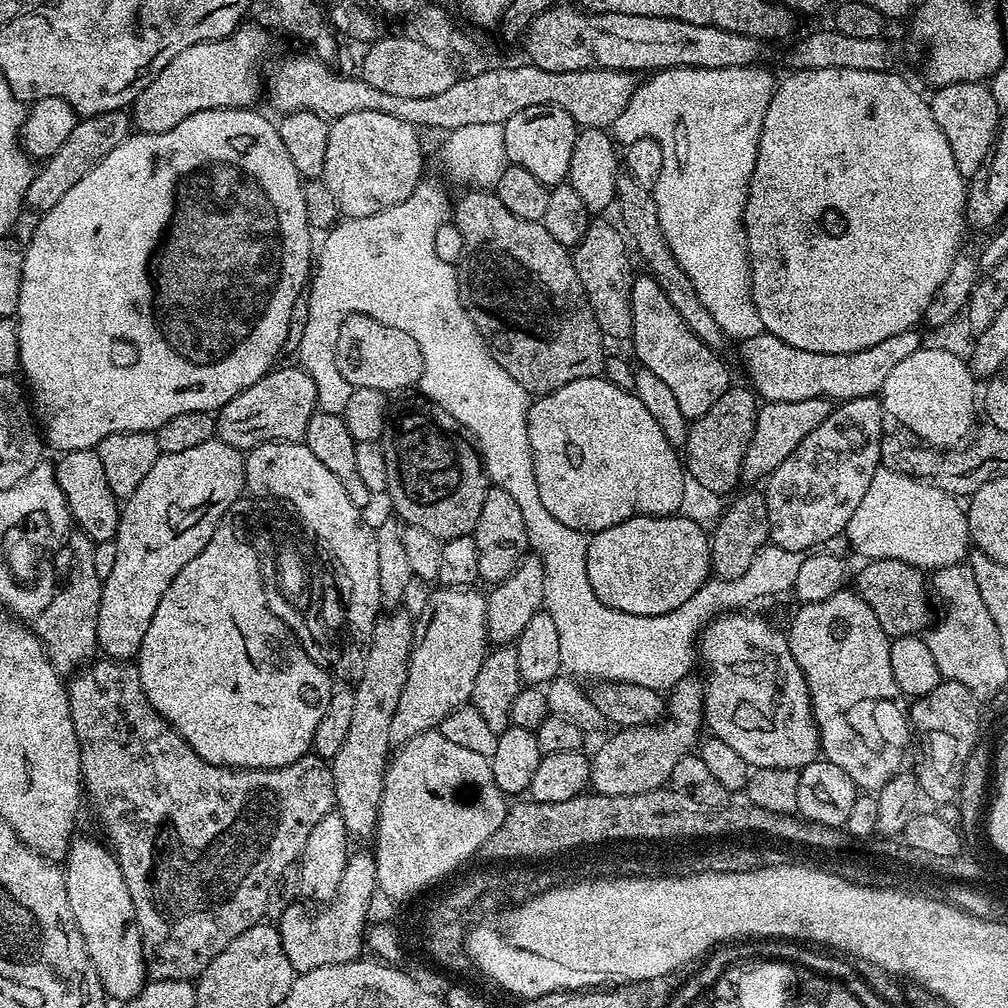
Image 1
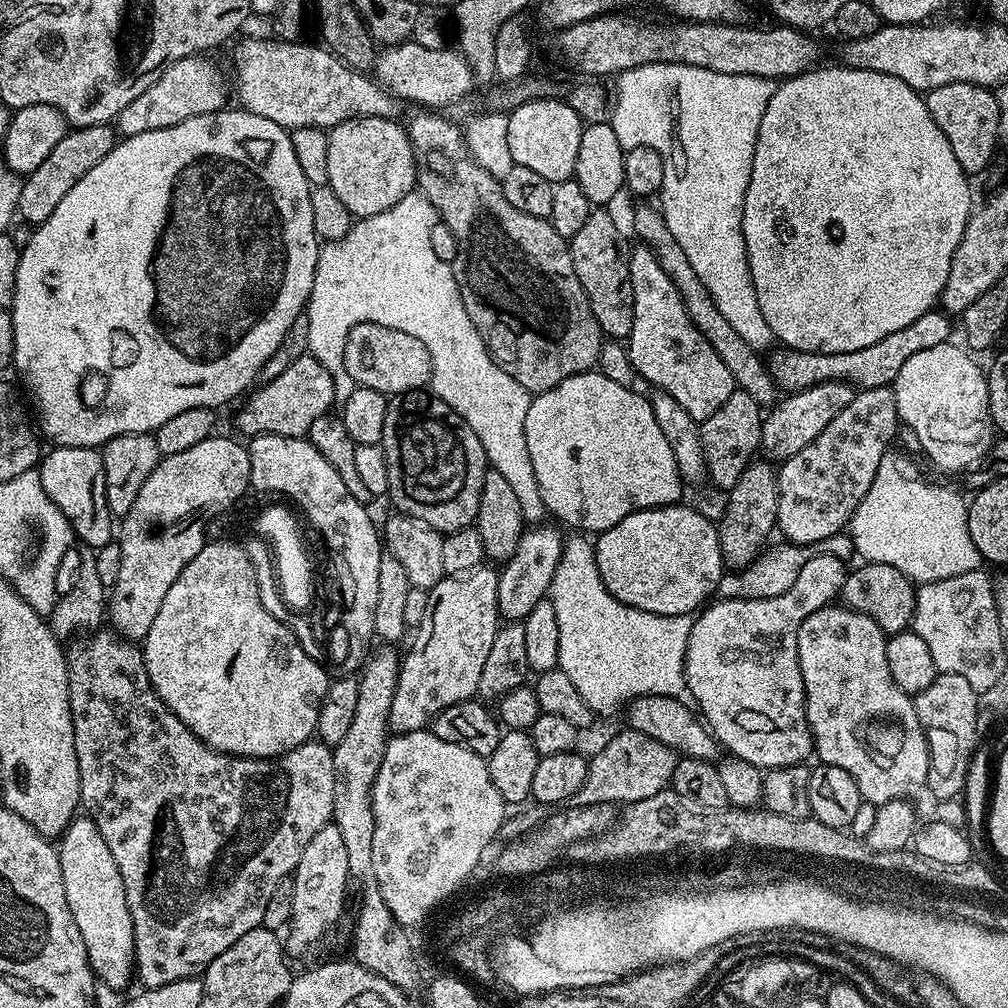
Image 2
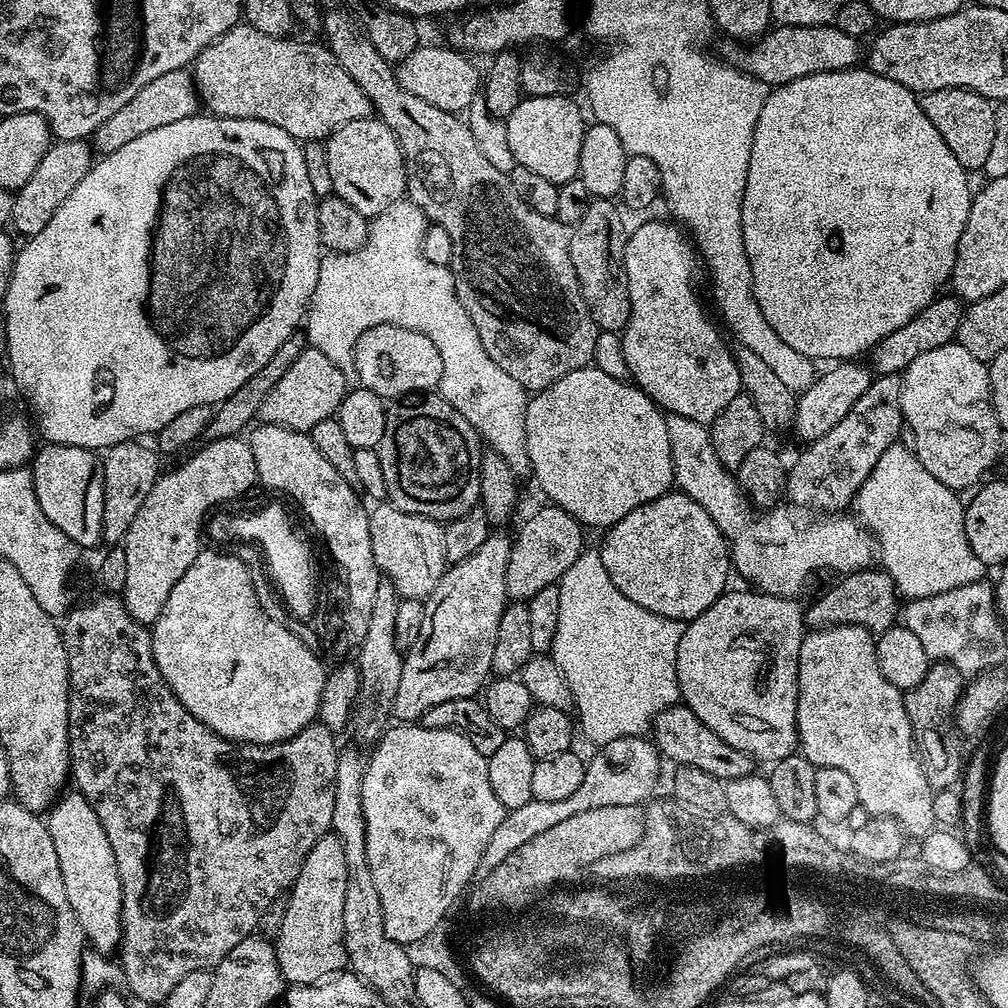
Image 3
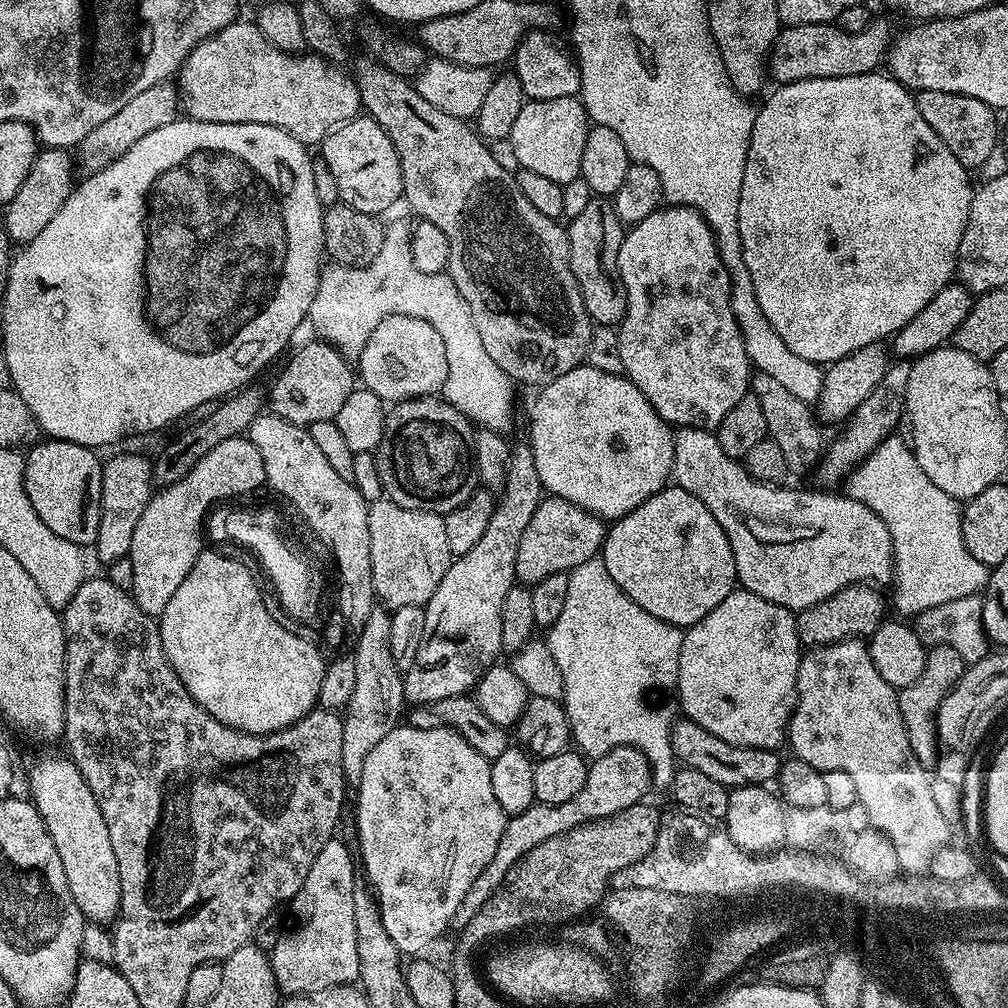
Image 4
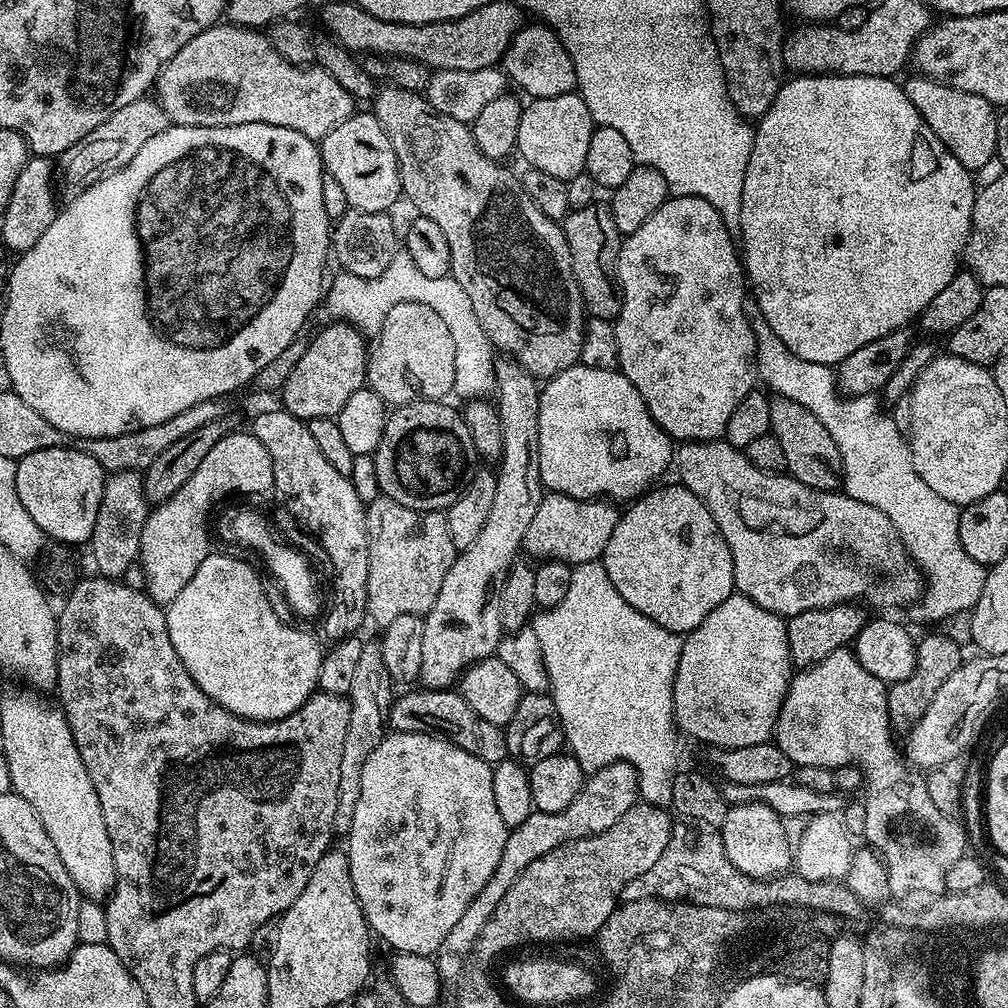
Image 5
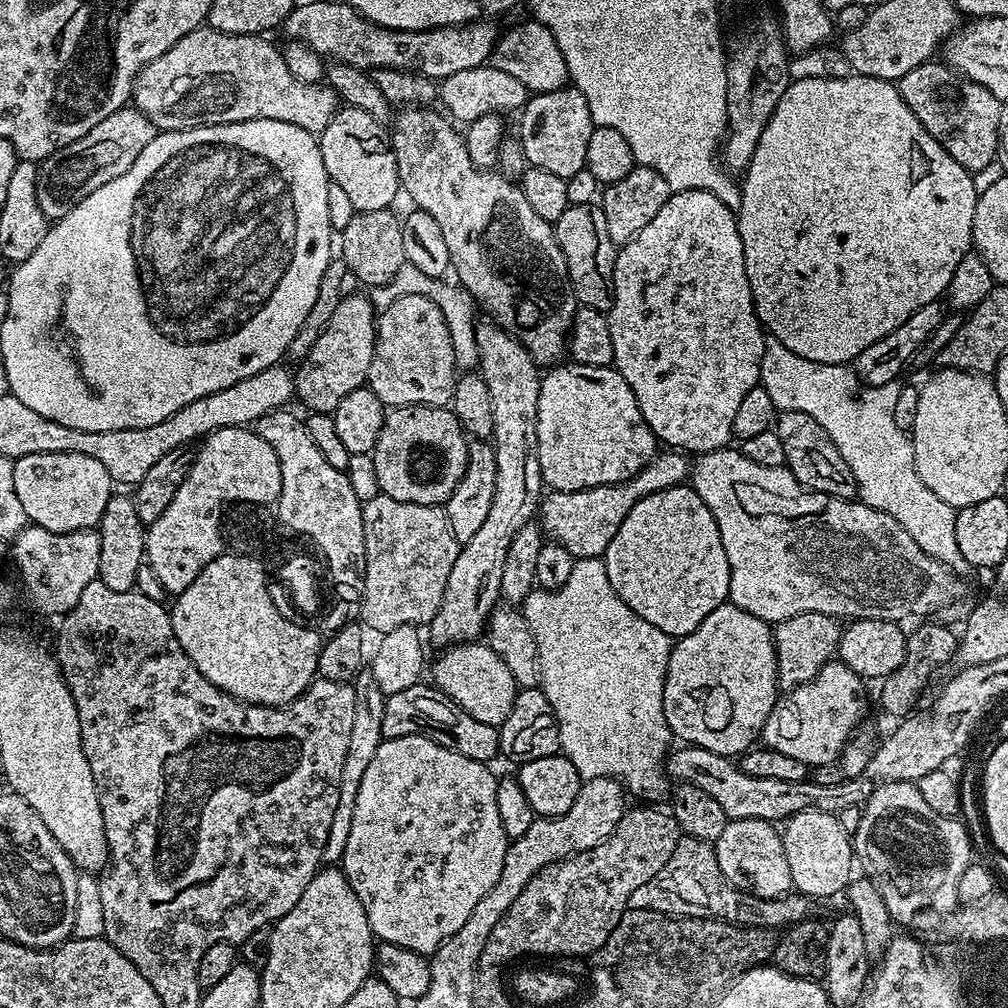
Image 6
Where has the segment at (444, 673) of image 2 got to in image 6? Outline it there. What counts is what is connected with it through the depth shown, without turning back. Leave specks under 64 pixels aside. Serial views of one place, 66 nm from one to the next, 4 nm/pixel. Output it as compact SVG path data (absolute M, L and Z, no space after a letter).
M495 322L487 323L477 323L476 341L480 354L478 371L483 376L486 386L490 386L490 402L494 406L494 430L490 437L496 449L496 465L498 466L498 474L494 482L494 502L490 502L487 517L481 528L474 533L474 538L470 538L470 542L461 544L458 558L454 558L454 567L450 569L450 582L446 582L446 594L430 623L432 640L440 644L439 646L476 642L485 635L488 616L500 600L502 566L506 566L506 550L510 550L510 542L514 542L514 534L518 534L522 526L533 521L542 499L542 491L540 492L542 481L538 462L538 394L542 372L534 357L526 350L526 346L522 346L522 342L518 342L505 328L498 327Z

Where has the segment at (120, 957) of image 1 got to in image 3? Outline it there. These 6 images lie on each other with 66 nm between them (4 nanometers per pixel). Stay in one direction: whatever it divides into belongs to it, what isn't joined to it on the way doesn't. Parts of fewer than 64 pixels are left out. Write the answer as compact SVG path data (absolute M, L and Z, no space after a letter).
M68 790L50 809L50 827L54 851L60 855L62 882L70 898L70 906L76 912L78 922L84 928L84 939L97 952L112 954L120 943L120 915L122 914L122 882L116 874L114 850L106 838L106 830L98 822L98 814L84 800L84 795Z

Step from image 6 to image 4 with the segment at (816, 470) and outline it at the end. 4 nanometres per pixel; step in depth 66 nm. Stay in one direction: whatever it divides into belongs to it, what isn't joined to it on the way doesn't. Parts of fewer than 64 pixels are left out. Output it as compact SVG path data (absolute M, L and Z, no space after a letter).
M756 372L750 381L750 395L758 398L758 406L762 406L762 414L766 417L767 439L778 442L782 449L782 458L786 458L789 469L817 467L826 448L826 439L820 433L821 425L811 403L790 394L779 382L774 382L770 374Z

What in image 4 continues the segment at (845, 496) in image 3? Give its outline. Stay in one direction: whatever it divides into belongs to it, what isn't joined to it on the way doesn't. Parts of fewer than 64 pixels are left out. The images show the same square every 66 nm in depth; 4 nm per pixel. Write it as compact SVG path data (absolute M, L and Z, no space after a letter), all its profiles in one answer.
M898 360L891 363L886 374L882 376L882 381L874 386L874 391L858 406L851 418L845 423L845 430L842 437L832 441L827 445L824 457L819 461L816 474L824 488L834 488L849 475L854 467L872 453L886 437L893 435L898 423L903 419L905 413L904 396L907 390L908 380L912 362L908 360Z

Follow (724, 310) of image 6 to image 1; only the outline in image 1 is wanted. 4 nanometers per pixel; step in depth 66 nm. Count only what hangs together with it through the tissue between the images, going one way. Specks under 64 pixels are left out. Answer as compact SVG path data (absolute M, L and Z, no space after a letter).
M651 274L643 275L637 275L632 282L634 330L630 347L636 351L636 356L640 359L639 363L648 368L650 374L654 374L657 378L662 378L662 382L666 382L668 389L674 393L674 399L677 400L684 416L695 418L706 414L706 410L710 410L710 406L714 406L714 402L718 402L718 398L722 398L724 391L730 387L728 368L720 361L721 357L704 345L690 330L690 326L686 326L686 322L682 322L678 310L674 310L670 298L666 298L662 286L658 286L654 277Z

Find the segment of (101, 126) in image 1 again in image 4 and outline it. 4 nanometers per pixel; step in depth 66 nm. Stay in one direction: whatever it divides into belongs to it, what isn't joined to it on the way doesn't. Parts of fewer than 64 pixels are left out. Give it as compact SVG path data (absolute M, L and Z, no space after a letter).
M44 148L37 151L34 166L30 166L30 174L26 174L26 182L18 186L18 194L3 209L4 224L3 231L17 245L29 244L42 230L46 230L46 225L62 210L66 198L71 194L74 187L74 180L68 175L74 172L74 160L65 149Z

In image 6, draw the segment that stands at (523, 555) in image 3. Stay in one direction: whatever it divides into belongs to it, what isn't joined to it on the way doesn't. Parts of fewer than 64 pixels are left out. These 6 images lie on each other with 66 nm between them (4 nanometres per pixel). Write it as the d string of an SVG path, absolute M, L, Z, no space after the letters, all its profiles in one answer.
M660 450L637 476L630 477L623 484L594 486L573 492L549 491L540 501L538 523L549 541L566 546L572 556L581 560L594 560L603 557L606 546L610 546L610 538L618 534L618 526L622 526L626 514L634 510L638 501L658 490L683 484L689 476L690 460L685 453Z

